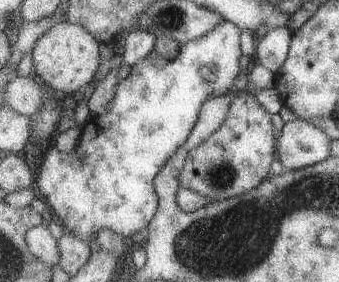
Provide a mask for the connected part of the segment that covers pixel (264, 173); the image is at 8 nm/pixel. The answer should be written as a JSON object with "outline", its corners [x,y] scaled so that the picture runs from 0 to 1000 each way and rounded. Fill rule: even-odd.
{"outline":[[[711,319],[676,376],[652,457],[560,532],[531,621],[531,663],[587,681],[619,720],[681,706],[773,656],[799,624],[805,567],[814,567],[811,461],[799,404],[758,362],[752,333]]]}

